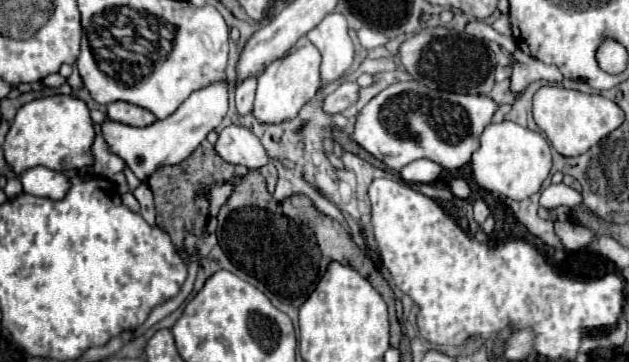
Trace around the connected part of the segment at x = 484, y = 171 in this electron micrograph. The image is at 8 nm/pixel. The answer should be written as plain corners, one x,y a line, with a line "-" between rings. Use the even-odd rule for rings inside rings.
515,122
489,124
481,134
481,146
471,156
471,168
477,184
497,196
525,200
537,194
551,172
551,148
547,140

